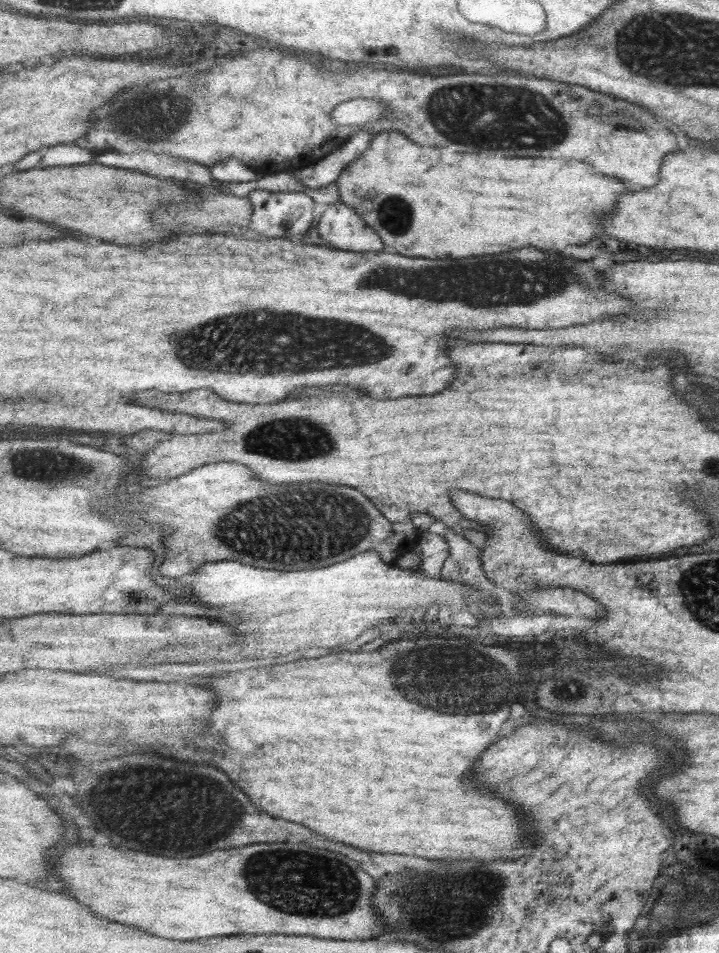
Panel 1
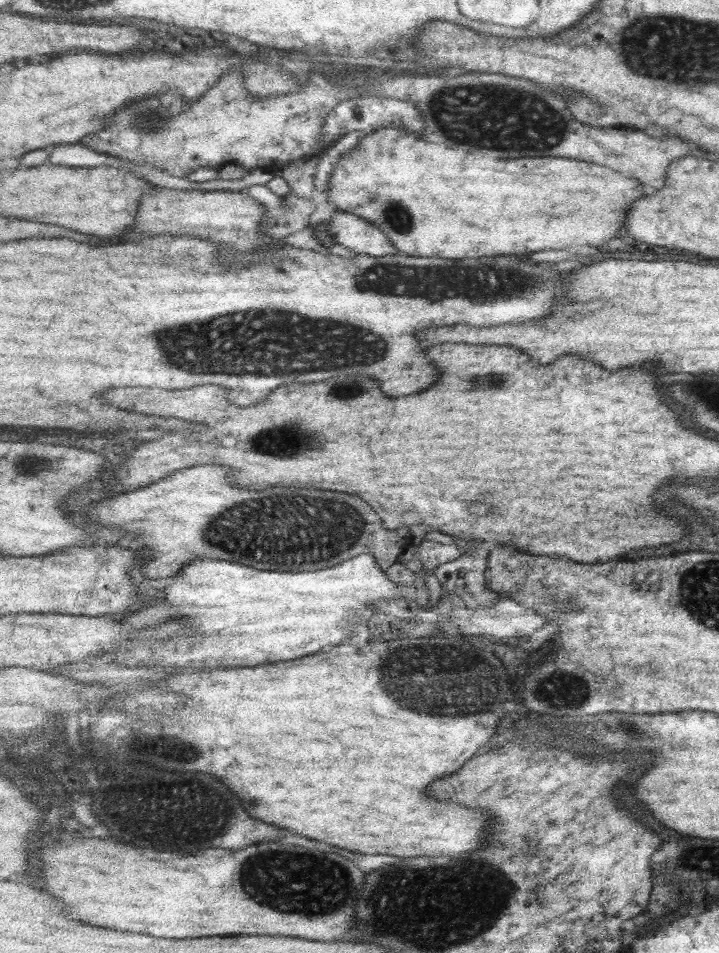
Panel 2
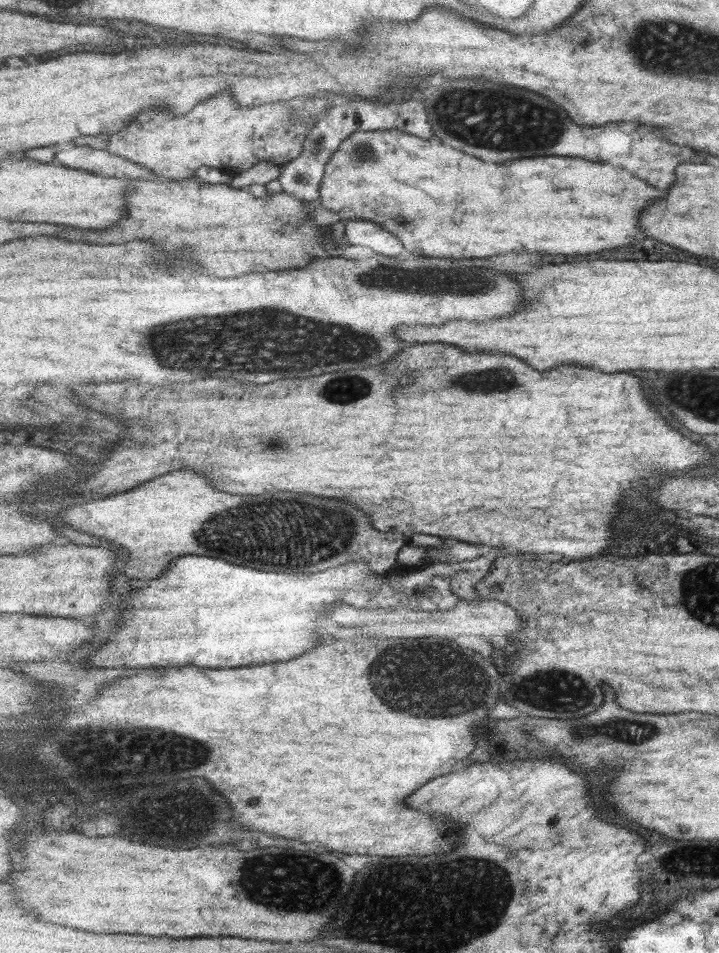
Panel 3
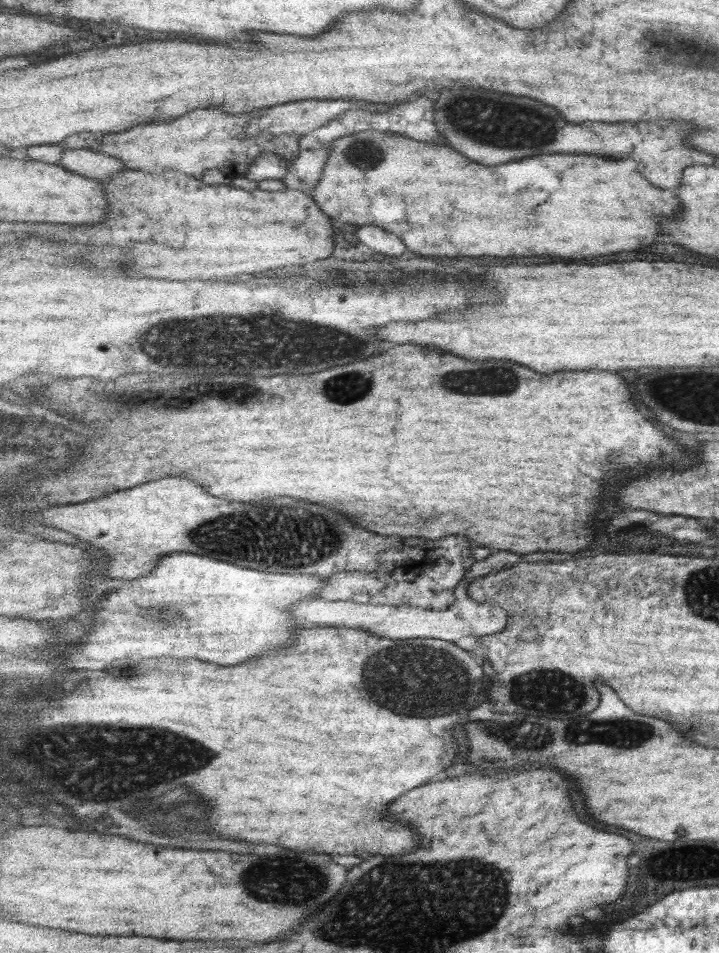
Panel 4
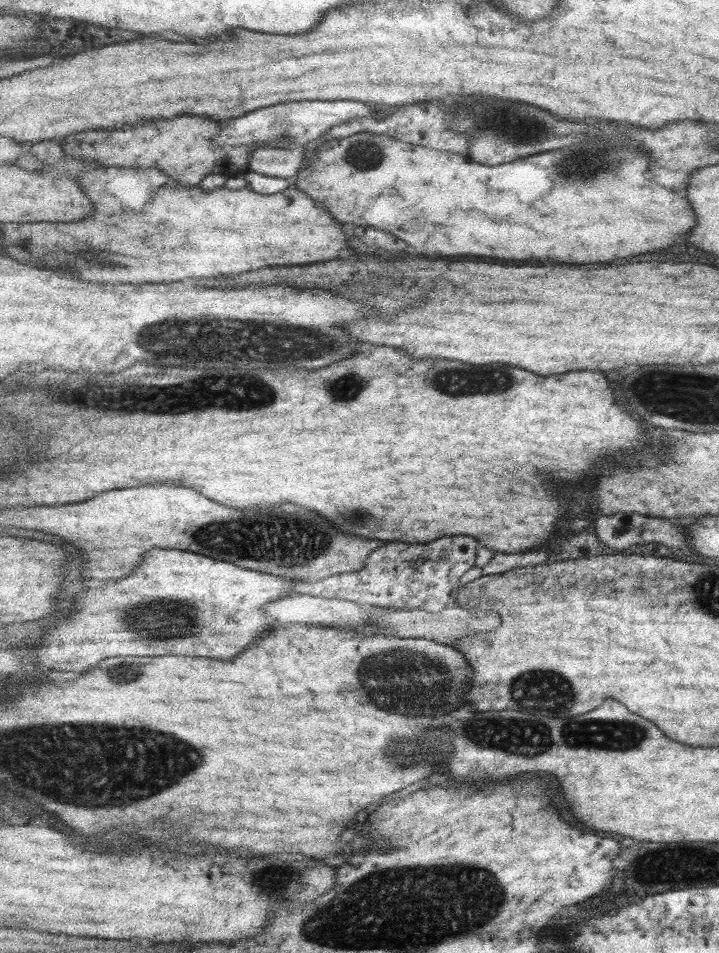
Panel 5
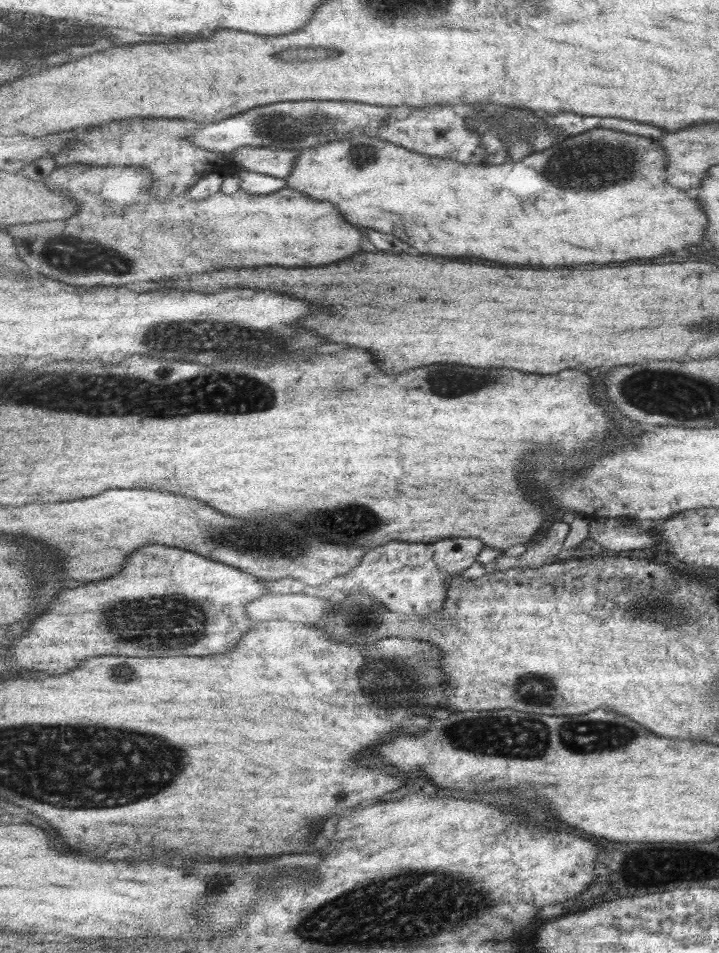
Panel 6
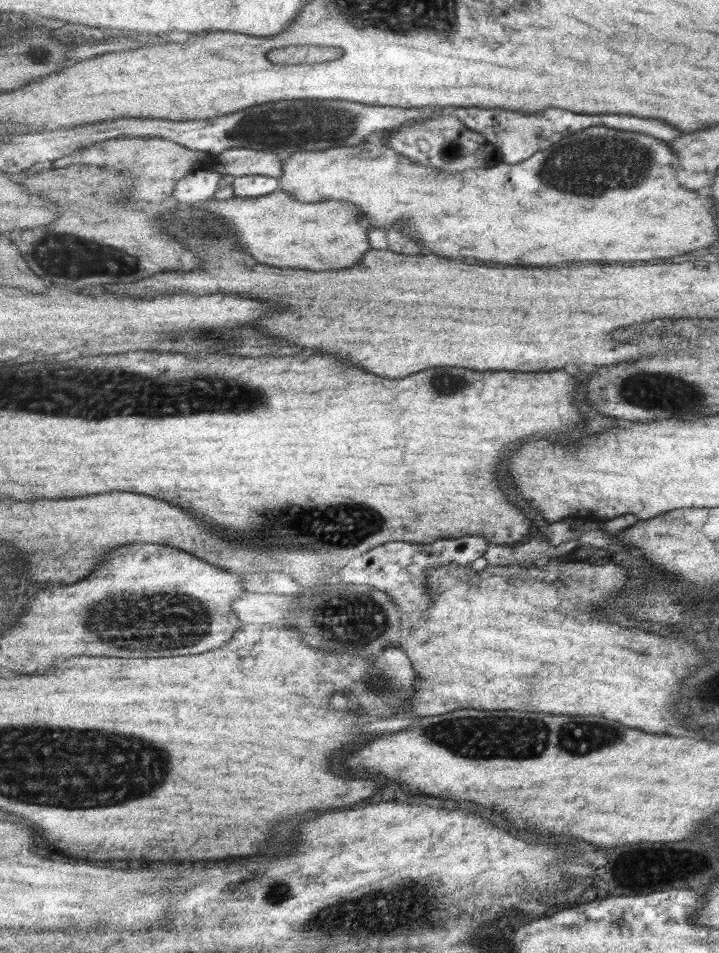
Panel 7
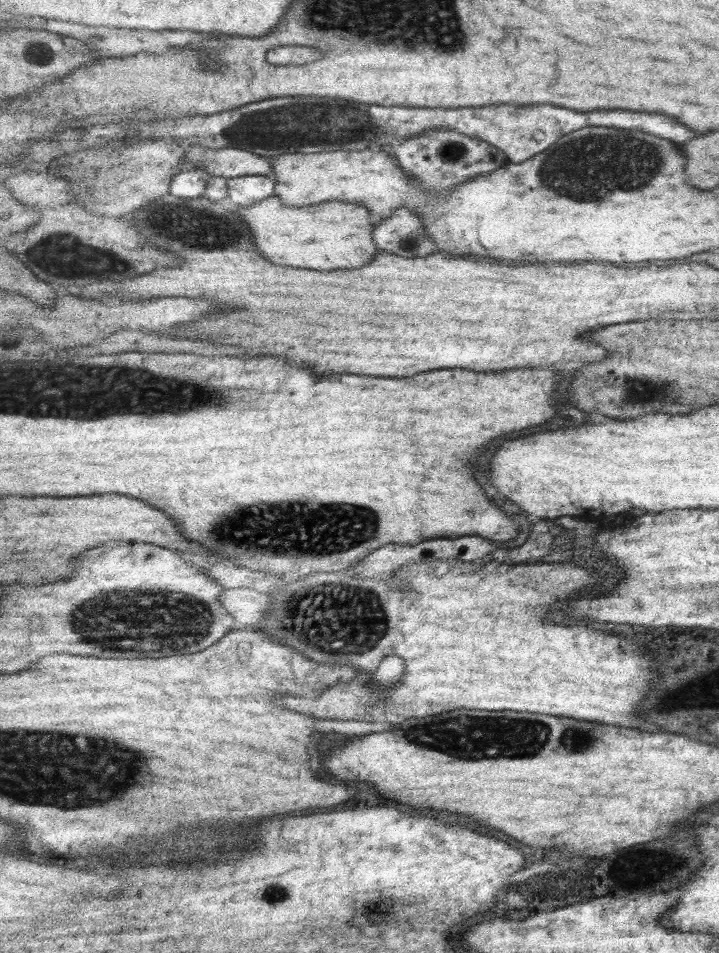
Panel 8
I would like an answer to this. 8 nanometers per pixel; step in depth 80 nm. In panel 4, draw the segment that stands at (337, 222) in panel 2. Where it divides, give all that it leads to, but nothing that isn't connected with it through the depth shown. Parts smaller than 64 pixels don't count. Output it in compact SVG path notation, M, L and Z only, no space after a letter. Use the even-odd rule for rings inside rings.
M374 224L359 225L356 236L359 242L365 244L369 249L387 257L401 256L407 252L407 246L403 244L403 240L399 236Z

